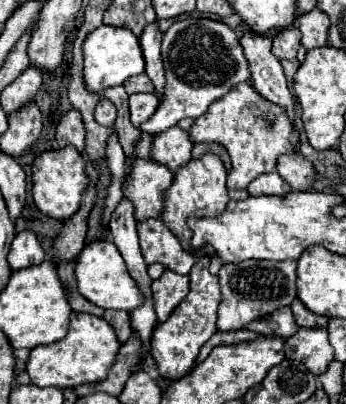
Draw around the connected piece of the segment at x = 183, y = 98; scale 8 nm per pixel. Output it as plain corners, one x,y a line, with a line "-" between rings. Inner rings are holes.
186,17
176,21
162,39
162,59
166,69
166,93
156,113
140,125
142,131
162,133
174,127
180,119
198,119
208,107
222,99
232,87
250,81
248,59
244,57
240,39
232,27
206,17

